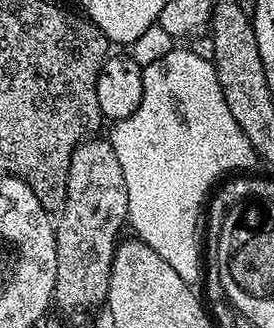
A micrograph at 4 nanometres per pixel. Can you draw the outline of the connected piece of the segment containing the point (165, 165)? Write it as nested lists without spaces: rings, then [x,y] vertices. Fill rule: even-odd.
[[[172,47],[169,55],[157,59],[157,63],[144,65],[143,94],[137,111],[133,111],[131,117],[114,122],[110,128],[109,140],[111,146],[117,155],[117,163],[121,163],[121,171],[125,171],[125,187],[129,195],[127,219],[130,228],[135,228],[134,236],[138,240],[144,241],[149,247],[153,247],[153,251],[157,251],[157,255],[161,255],[161,259],[165,259],[165,263],[169,263],[169,267],[173,267],[173,271],[177,271],[177,275],[181,275],[181,279],[185,279],[187,285],[199,287],[199,284],[203,281],[203,245],[199,242],[199,229],[201,233],[201,214],[208,204],[209,194],[216,188],[217,183],[222,182],[228,175],[234,174],[236,171],[254,170],[251,168],[254,167],[255,161],[257,162],[254,147],[250,145],[249,139],[245,137],[245,133],[241,131],[237,120],[233,119],[228,104],[225,103],[225,95],[222,93],[221,84],[217,79],[217,71],[214,69],[212,62],[201,59],[201,56],[197,55],[191,47],[185,47],[185,49]]]

